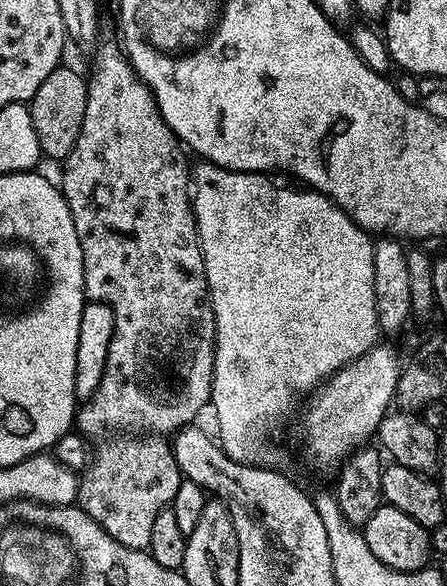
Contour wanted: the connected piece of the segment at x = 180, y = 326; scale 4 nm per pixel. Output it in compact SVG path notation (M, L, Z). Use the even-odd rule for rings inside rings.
M104 41L94 51L95 67L87 81L87 103L85 104L85 120L81 124L81 132L77 136L77 144L73 144L73 152L62 159L63 182L61 189L69 204L69 212L73 216L73 228L77 228L77 240L81 240L81 256L83 257L83 275L85 276L84 295L92 302L104 302L113 312L115 331L109 344L109 356L105 360L105 372L101 376L101 384L97 384L97 392L86 399L78 407L75 426L78 433L94 443L93 461L82 471L79 480L79 496L77 505L113 540L125 544L134 550L147 550L149 532L153 532L153 523L157 521L157 512L168 509L177 496L177 488L181 475L177 460L174 459L172 443L166 438L158 438L155 434L174 435L176 431L192 425L196 421L199 409L206 407L211 401L211 385L213 384L213 364L215 363L215 313L211 307L211 299L207 292L207 273L203 263L203 253L199 243L197 224L195 223L195 207L193 205L193 170L187 167L188 155L174 132L167 127L159 114L159 106L151 89L139 78L139 73L131 67L131 61L124 54L118 41ZM126 430L148 430L151 434L123 434Z

